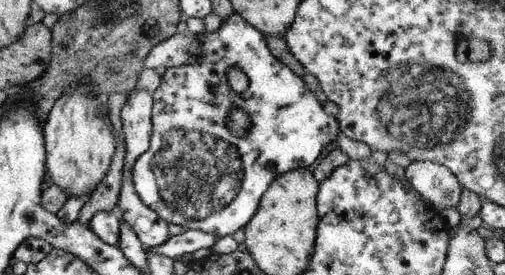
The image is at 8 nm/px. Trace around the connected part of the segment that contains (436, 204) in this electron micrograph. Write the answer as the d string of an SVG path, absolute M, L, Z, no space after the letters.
M431 161L412 162L405 177L424 201L439 212L457 206L463 195L459 179L447 168Z

